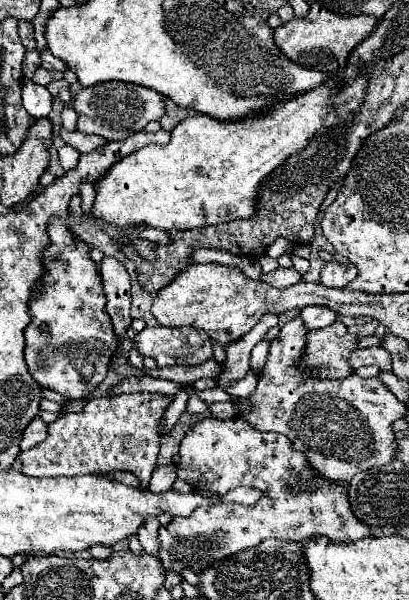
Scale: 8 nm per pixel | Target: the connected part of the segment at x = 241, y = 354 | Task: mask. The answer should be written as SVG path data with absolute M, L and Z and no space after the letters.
M266 314L246 336L242 336L238 342L234 342L226 348L226 354L228 354L226 372L220 374L220 378L218 378L220 388L226 388L230 382L242 378L250 370L248 362L250 362L252 346L258 344L266 336L266 332L276 324L278 324L278 316L276 314Z

